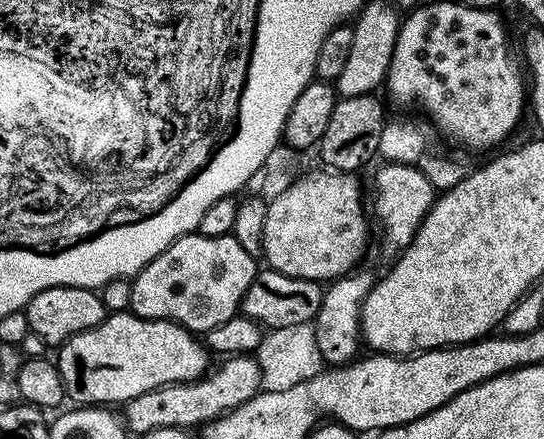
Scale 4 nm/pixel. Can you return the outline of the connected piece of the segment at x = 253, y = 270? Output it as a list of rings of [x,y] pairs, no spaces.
[[[197,232],[185,234],[133,275],[129,313],[148,320],[177,322],[195,335],[205,336],[216,324],[232,320],[241,311],[244,292],[260,269],[254,262],[255,255],[244,252],[233,233],[215,238]]]

